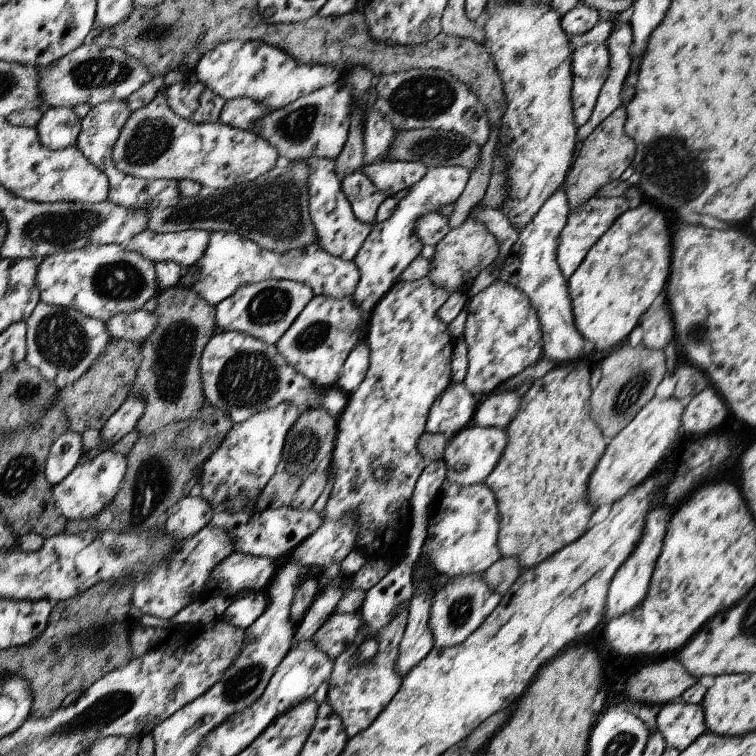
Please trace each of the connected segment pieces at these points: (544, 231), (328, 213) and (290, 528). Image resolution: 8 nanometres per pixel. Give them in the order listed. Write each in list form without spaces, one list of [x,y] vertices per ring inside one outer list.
[[[562,186],[548,198],[536,216],[519,231],[518,240],[509,250],[503,269],[496,274],[497,279],[515,286],[528,296],[540,321],[543,356],[553,360],[556,365],[582,359],[585,340],[576,328],[568,281],[557,261],[559,236],[566,226],[570,211],[565,188]]]
[[[310,157],[304,161],[310,169],[309,215],[321,249],[331,255],[352,261],[372,230],[370,223],[359,221],[353,214],[351,204],[341,187],[341,180],[335,174],[335,160]]]
[[[290,506],[277,509],[240,511],[230,514],[226,511],[214,512],[210,519],[211,527],[219,527],[231,535],[233,550],[255,557],[266,557],[280,564],[285,561],[293,550],[313,532],[316,532],[323,522],[323,513],[319,516],[313,509],[301,511]]]

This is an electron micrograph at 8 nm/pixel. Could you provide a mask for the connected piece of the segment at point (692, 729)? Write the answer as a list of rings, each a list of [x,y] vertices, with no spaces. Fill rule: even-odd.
[[[682,701],[666,703],[656,717],[657,729],[667,746],[683,751],[688,745],[706,732],[705,714],[701,704]]]

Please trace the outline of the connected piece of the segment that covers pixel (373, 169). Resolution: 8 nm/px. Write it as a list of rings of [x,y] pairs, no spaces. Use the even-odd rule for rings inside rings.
[[[388,161],[364,164],[361,171],[387,197],[398,194],[400,190],[413,187],[428,172],[421,162]]]

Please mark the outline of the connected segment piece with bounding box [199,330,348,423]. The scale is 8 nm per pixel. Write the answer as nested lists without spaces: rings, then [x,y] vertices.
[[[217,330],[204,347],[199,367],[205,400],[228,412],[234,423],[244,422],[254,413],[283,402],[297,404],[299,408],[322,407],[338,418],[348,402],[348,396],[340,389],[318,388],[296,372],[277,351],[276,345],[238,331]]]

